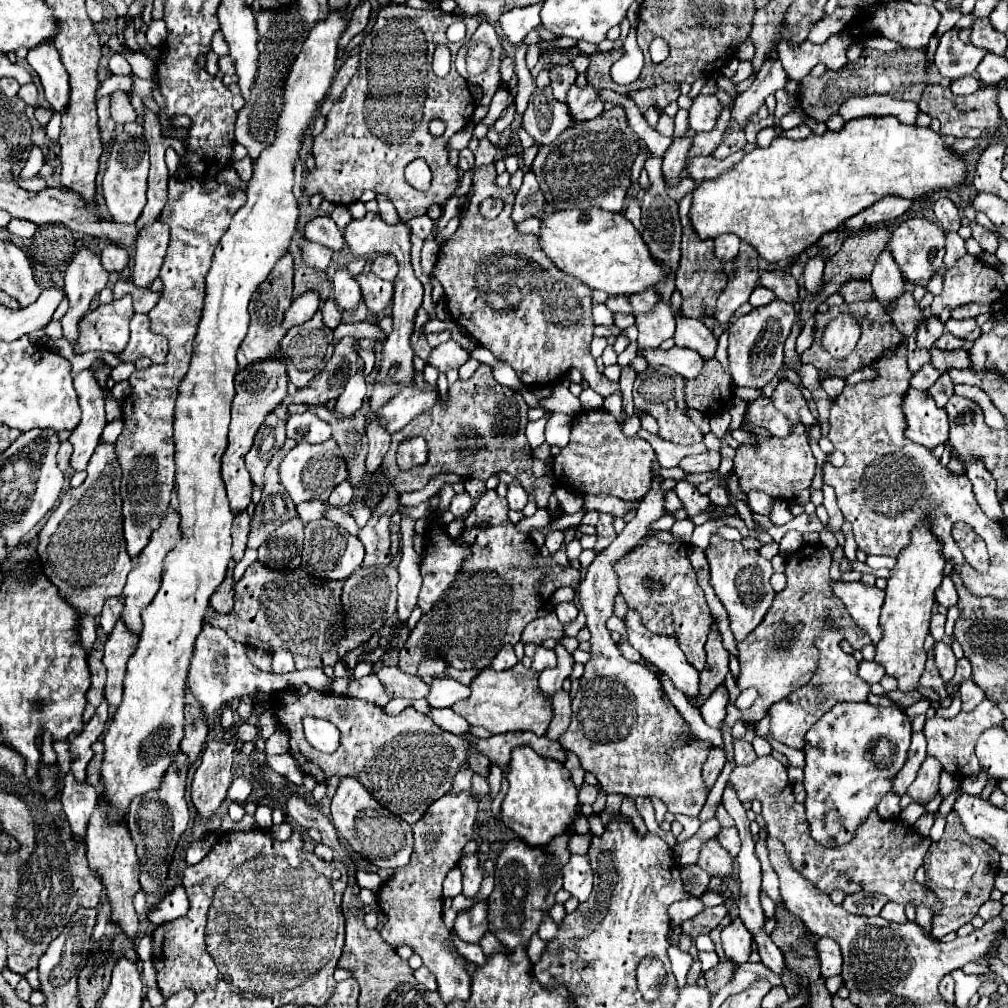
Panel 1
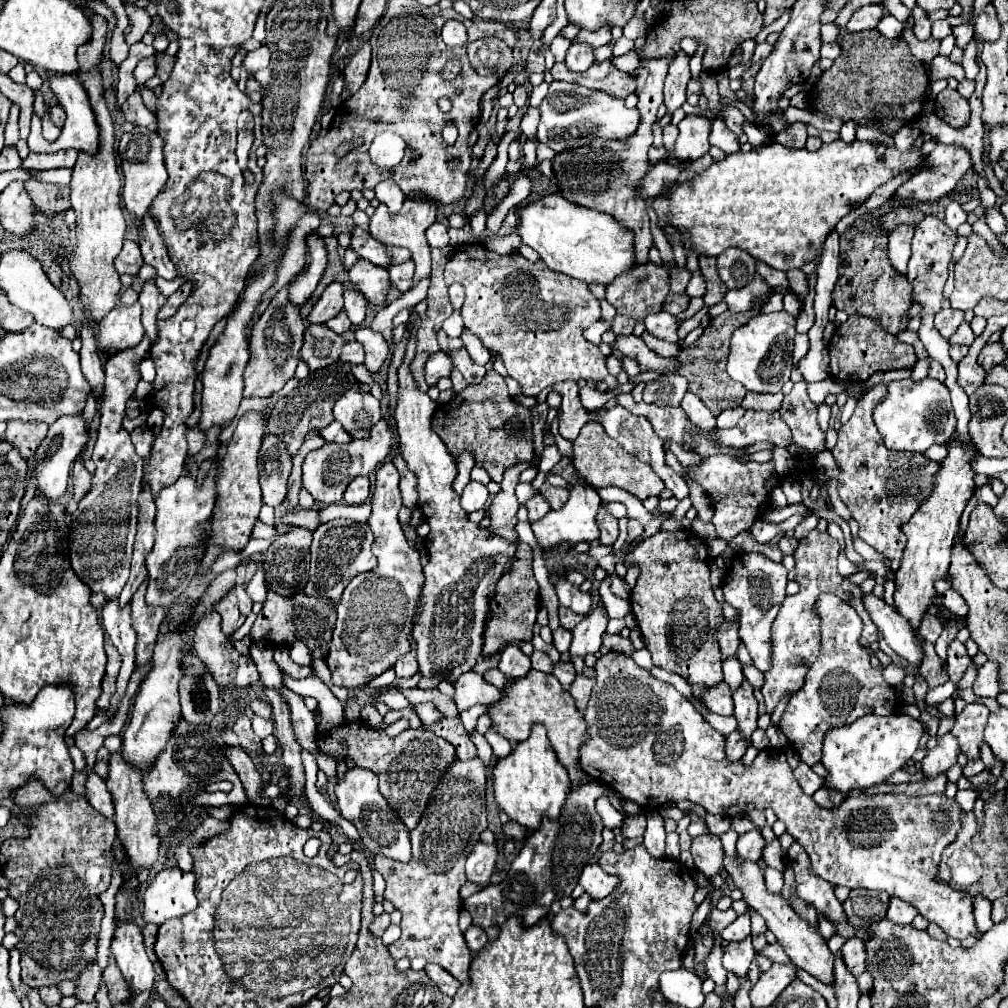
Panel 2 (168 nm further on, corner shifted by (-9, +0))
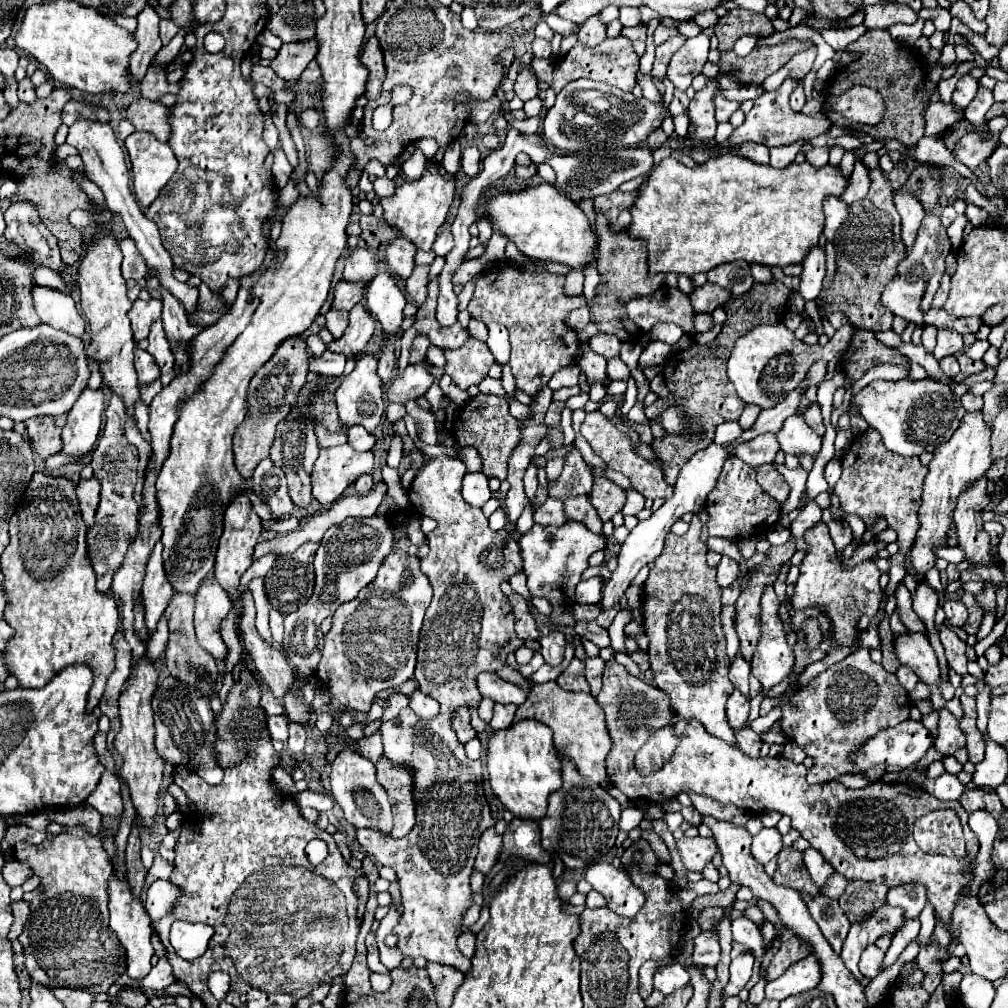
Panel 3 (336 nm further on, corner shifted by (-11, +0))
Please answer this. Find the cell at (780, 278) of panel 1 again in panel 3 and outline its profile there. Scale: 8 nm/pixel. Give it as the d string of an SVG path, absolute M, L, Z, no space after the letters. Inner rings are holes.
M750 264L750 272L752 272L752 278L754 278L754 282L762 282L762 284L768 284L768 282L772 282L772 274L770 274L770 268L768 268L768 266Z

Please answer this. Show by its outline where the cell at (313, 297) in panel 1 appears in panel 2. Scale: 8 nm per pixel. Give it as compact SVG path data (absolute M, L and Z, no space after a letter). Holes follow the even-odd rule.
M332 282L326 286L326 290L322 292L322 296L318 298L318 302L312 306L310 314L308 314L308 322L328 322L330 318L334 318L334 314L338 314L344 306L342 300L342 284Z

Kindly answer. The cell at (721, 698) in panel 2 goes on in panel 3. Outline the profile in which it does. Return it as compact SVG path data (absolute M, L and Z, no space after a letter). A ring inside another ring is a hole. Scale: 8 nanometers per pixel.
M734 690L734 694L728 698L726 714L728 714L728 722L734 730L744 728L748 714L750 714L750 698L746 698L740 690Z

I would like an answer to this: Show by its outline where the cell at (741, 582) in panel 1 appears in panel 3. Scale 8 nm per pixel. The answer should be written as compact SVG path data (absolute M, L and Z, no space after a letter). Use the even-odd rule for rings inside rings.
M768 588L762 598L762 640L752 658L752 676L756 676L764 692L780 684L794 668L794 652L786 644L782 622L778 618L778 596Z

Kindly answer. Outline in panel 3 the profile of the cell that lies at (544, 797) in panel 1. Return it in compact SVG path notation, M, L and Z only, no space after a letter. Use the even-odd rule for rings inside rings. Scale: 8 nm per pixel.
M520 720L506 730L488 736L488 776L492 792L514 816L540 820L548 808L548 796L562 786L560 756L552 742L552 730L538 720Z

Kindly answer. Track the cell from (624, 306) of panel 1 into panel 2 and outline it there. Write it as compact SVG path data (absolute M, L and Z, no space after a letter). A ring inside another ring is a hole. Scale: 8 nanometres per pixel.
M648 262L606 286L606 300L618 314L644 320L648 314L662 310L668 292L668 272L662 266Z

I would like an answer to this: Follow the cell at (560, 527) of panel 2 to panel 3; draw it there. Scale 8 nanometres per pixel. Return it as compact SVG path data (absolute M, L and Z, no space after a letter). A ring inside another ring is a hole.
M568 520L566 526L540 526L534 524L522 538L520 538L520 556L524 562L522 572L528 578L528 590L532 596L546 598L552 606L550 622L552 626L574 626L576 620L572 616L572 606L576 604L574 590L576 584L582 580L584 570L588 568L588 558L606 548L606 540L598 534L592 534L582 522Z

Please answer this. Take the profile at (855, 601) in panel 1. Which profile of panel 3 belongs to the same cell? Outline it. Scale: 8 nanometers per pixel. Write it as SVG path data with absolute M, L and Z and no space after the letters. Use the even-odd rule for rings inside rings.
M908 632L904 636L898 636L894 642L894 650L896 650L900 664L912 668L924 684L938 686L944 700L954 698L954 688L952 688L952 684L942 680L942 672L940 672L936 654L924 634Z

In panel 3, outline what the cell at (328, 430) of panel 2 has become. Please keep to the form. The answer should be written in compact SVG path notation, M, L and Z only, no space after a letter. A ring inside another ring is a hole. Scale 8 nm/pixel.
M350 426L348 430L348 442L354 450L372 450L376 444L376 436L368 434L362 426Z

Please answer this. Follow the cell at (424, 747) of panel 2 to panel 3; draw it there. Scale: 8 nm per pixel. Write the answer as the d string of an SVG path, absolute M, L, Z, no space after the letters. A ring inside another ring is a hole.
M382 758L376 764L378 784L386 790L392 806L394 826L390 836L402 838L414 826L414 802L412 802L412 776L400 766L388 766L388 760Z

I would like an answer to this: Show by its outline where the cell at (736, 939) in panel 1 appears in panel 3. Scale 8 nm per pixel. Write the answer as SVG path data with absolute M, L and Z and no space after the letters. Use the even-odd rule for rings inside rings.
M742 954L742 956L732 960L732 964L730 964L730 980L728 980L726 988L722 990L724 998L736 996L746 986L746 982L752 976L752 964L754 964L752 954Z

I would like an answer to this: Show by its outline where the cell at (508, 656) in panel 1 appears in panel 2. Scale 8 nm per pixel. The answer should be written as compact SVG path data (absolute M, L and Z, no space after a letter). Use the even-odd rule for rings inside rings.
M514 644L506 646L504 652L500 654L500 664L498 670L502 670L508 678L518 678L524 676L530 670L530 658Z

